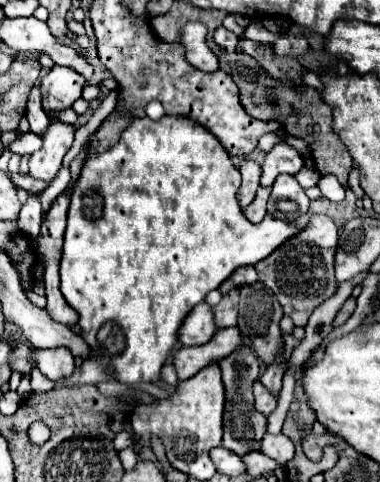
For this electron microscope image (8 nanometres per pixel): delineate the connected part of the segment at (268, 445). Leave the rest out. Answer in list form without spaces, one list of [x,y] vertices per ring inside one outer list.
[[[267,433],[261,441],[261,451],[265,455],[269,455],[271,459],[275,459],[277,463],[287,463],[293,457],[295,447],[283,433],[279,433],[279,435],[269,435]]]

